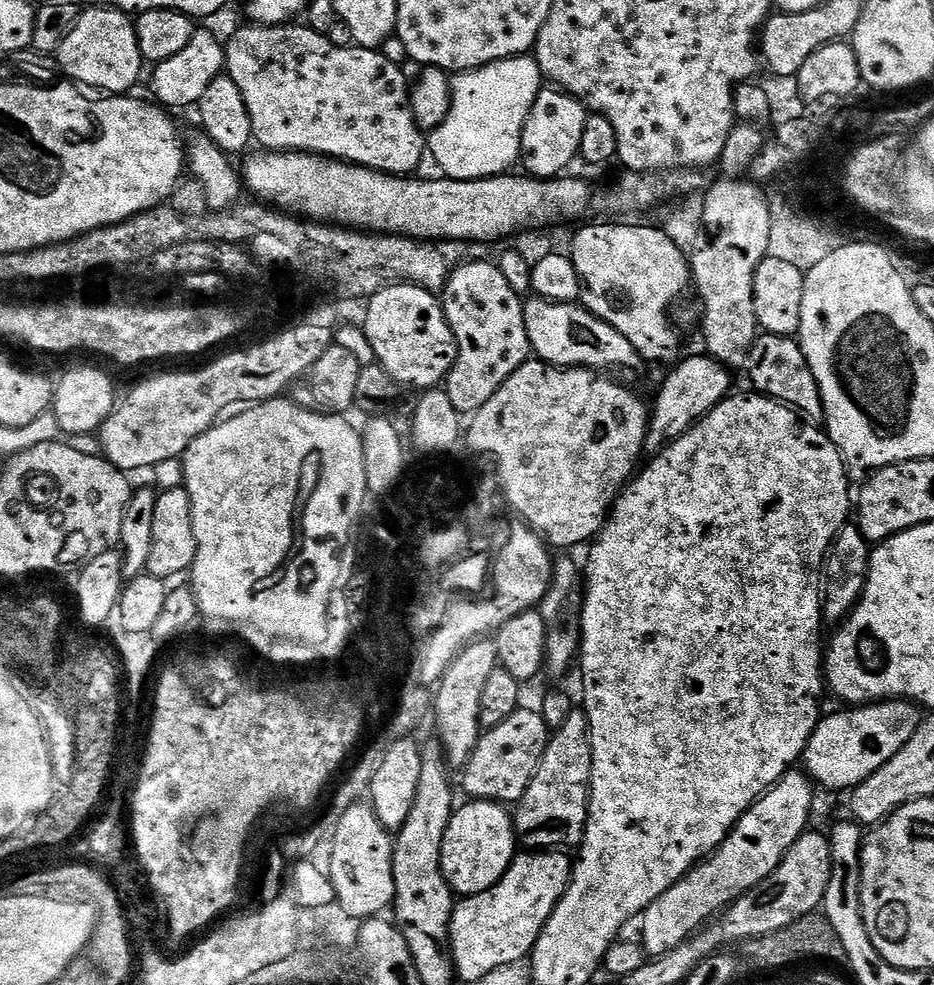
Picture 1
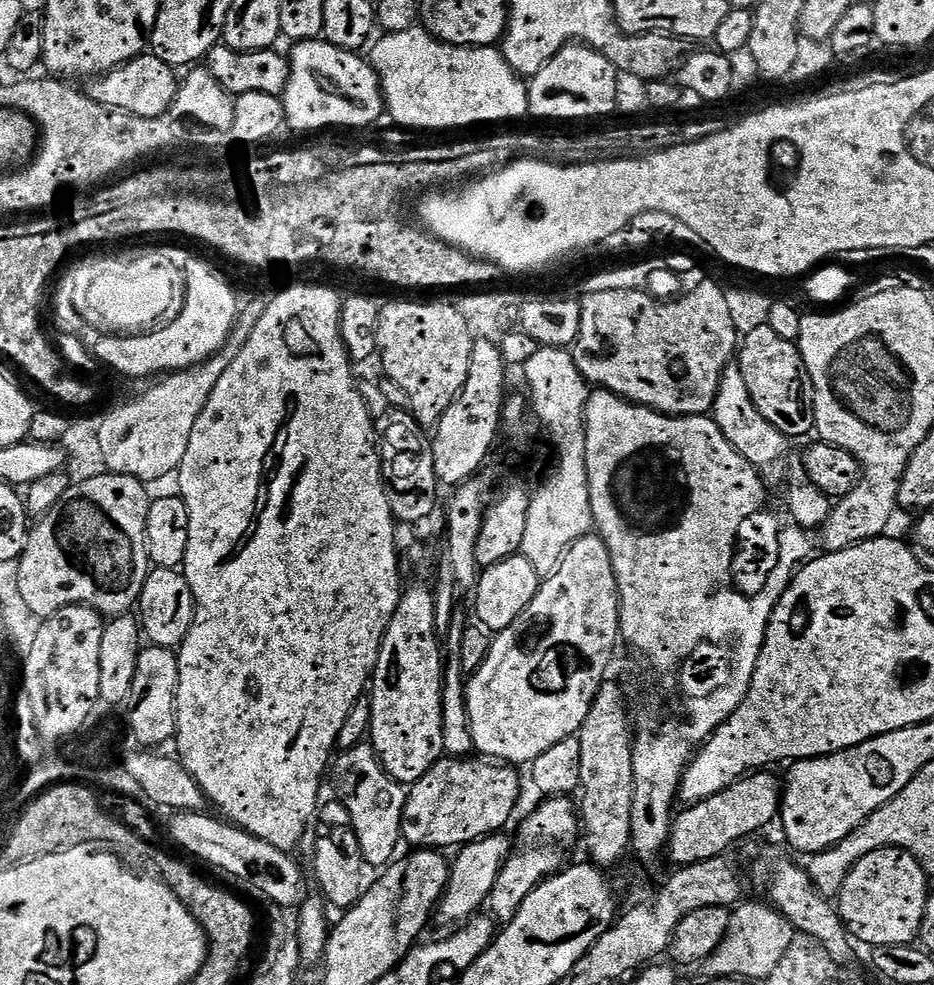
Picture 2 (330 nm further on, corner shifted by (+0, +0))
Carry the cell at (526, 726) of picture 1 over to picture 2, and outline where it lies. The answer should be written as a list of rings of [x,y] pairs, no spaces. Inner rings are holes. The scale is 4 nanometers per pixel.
[[[441,758],[418,783],[407,789],[403,839],[420,850],[456,850],[499,833],[512,820],[520,779],[521,773],[503,762]]]

